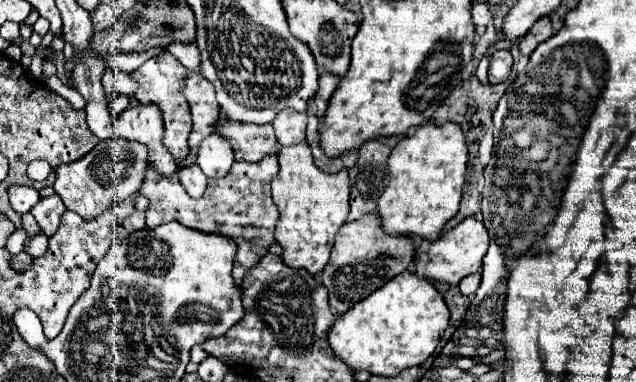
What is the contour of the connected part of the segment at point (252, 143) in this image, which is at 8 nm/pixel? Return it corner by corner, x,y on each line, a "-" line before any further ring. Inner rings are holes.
220,115
216,123
216,133
232,143
236,161
258,163
260,159
278,153
280,143
270,123
232,123
232,119
224,119
224,115

